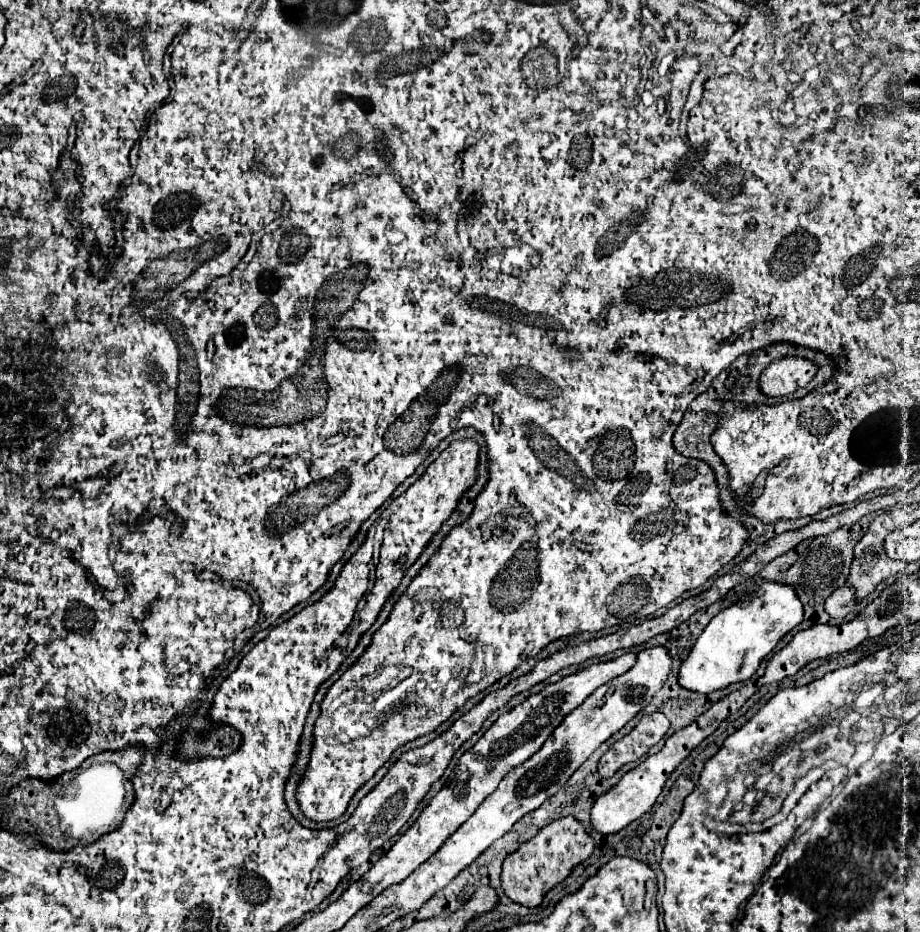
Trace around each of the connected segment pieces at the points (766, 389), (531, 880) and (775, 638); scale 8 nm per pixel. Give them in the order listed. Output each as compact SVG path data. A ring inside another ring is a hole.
M783 357L773 361L759 379L759 387L765 395L781 397L805 387L815 375L819 367L811 359L805 357Z
M573 817L557 819L545 825L533 839L529 839L529 843L523 843L515 853L507 855L501 873L501 887L509 899L527 907L537 907L543 895L561 883L571 873L571 869L585 861L591 853L593 839L585 833L581 823Z
M765 581L755 593L745 595L709 621L709 625L697 637L691 655L681 665L679 685L707 695L731 683L749 679L757 671L759 663L775 649L775 645L801 621L803 603L797 599L793 585Z

